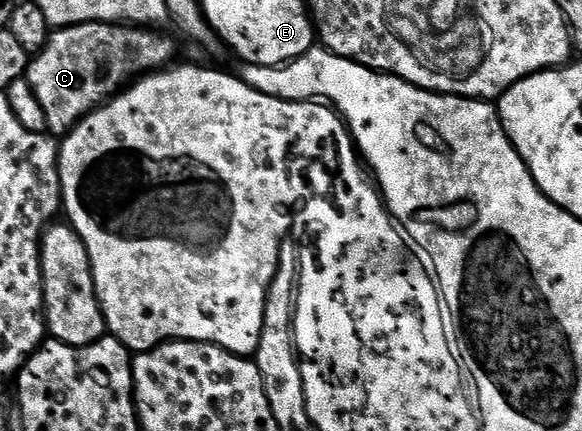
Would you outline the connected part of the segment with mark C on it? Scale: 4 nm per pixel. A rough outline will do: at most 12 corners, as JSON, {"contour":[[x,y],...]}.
{"contour":[[88,21],[30,60],[48,132],[64,138],[174,60],[165,31]]}

